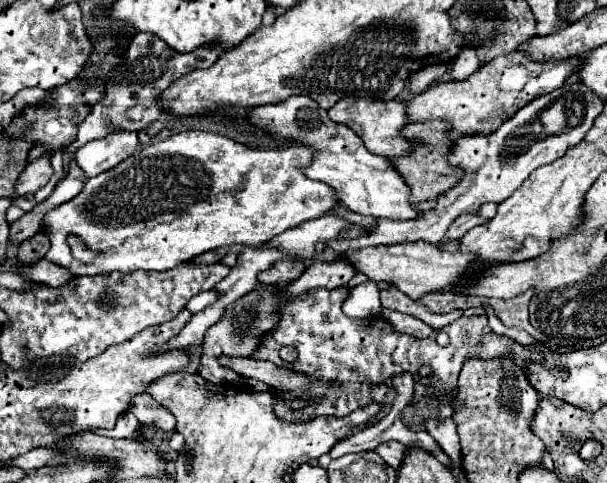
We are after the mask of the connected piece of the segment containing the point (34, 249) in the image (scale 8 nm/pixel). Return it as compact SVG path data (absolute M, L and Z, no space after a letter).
M38 231L28 241L22 241L22 245L18 249L18 261L20 263L34 263L34 261L42 259L48 249L50 249L48 235L44 231Z

